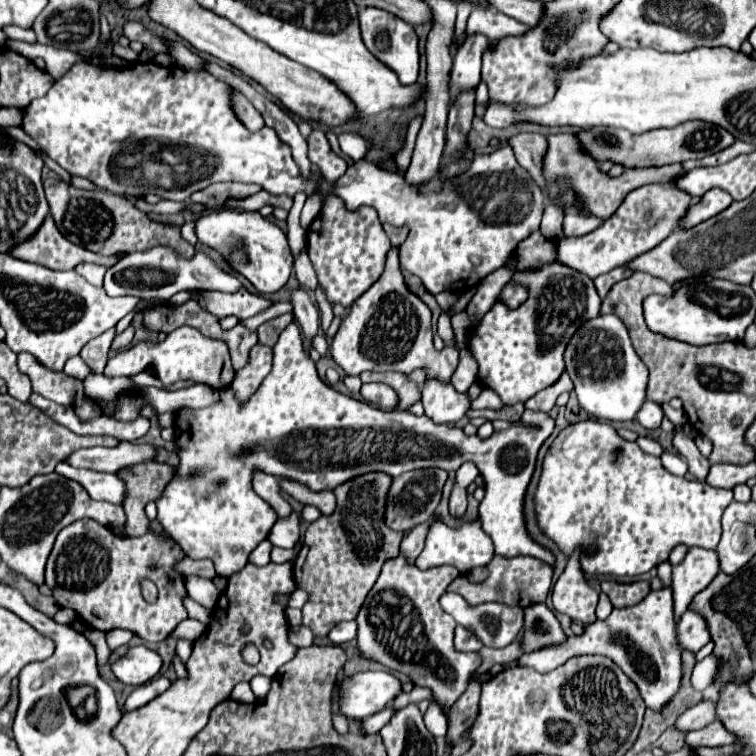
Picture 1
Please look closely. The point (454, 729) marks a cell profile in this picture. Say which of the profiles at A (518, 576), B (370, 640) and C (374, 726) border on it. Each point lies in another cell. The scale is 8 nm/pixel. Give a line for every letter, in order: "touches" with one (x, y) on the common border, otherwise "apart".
A: apart
B: touches (463, 692)
C: apart

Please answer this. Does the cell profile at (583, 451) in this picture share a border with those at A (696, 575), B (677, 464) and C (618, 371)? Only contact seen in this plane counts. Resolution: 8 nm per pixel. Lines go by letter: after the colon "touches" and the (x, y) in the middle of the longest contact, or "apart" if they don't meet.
A: touches (702, 547)
B: touches (668, 469)
C: touches (604, 421)

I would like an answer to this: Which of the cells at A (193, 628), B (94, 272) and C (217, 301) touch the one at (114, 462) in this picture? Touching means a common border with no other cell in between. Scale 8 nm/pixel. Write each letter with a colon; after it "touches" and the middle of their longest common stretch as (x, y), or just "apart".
A: apart
B: apart
C: apart

